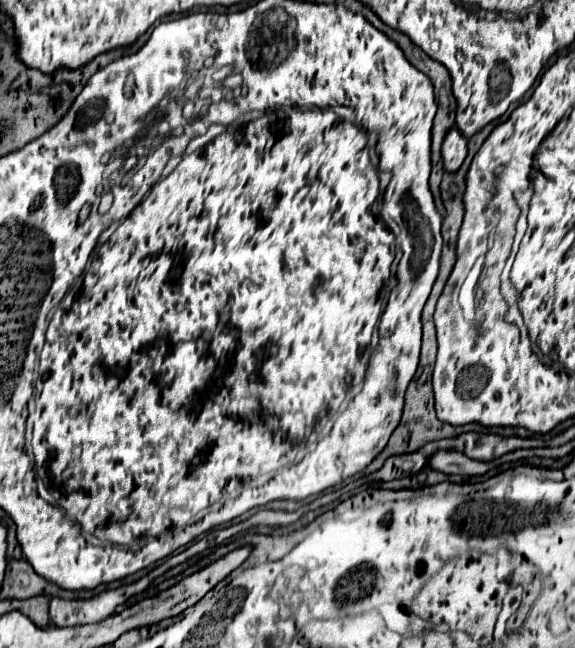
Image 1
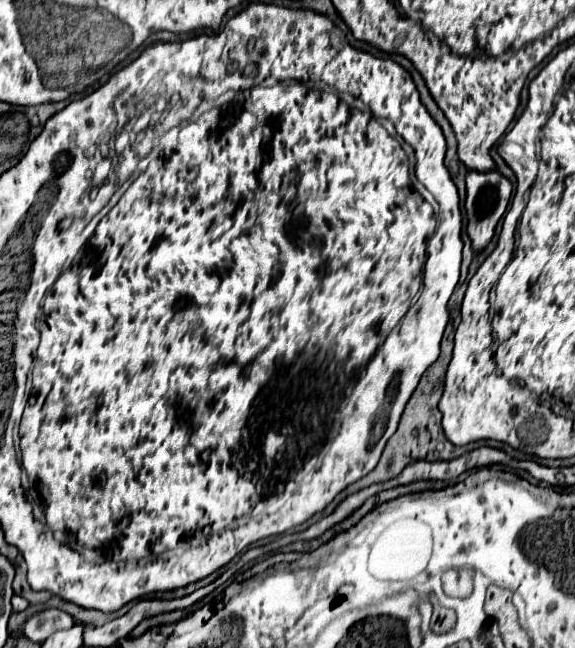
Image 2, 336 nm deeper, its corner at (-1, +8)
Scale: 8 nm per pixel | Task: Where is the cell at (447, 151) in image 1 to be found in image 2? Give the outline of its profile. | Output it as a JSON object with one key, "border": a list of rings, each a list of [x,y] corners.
{"border":[[[468,169],[466,173],[466,221],[468,221],[468,235],[472,239],[472,247],[478,251],[486,247],[486,243],[494,235],[494,227],[500,221],[500,217],[506,213],[506,207],[510,203],[512,195],[512,185],[510,181],[500,175],[498,171],[472,171]]]}

